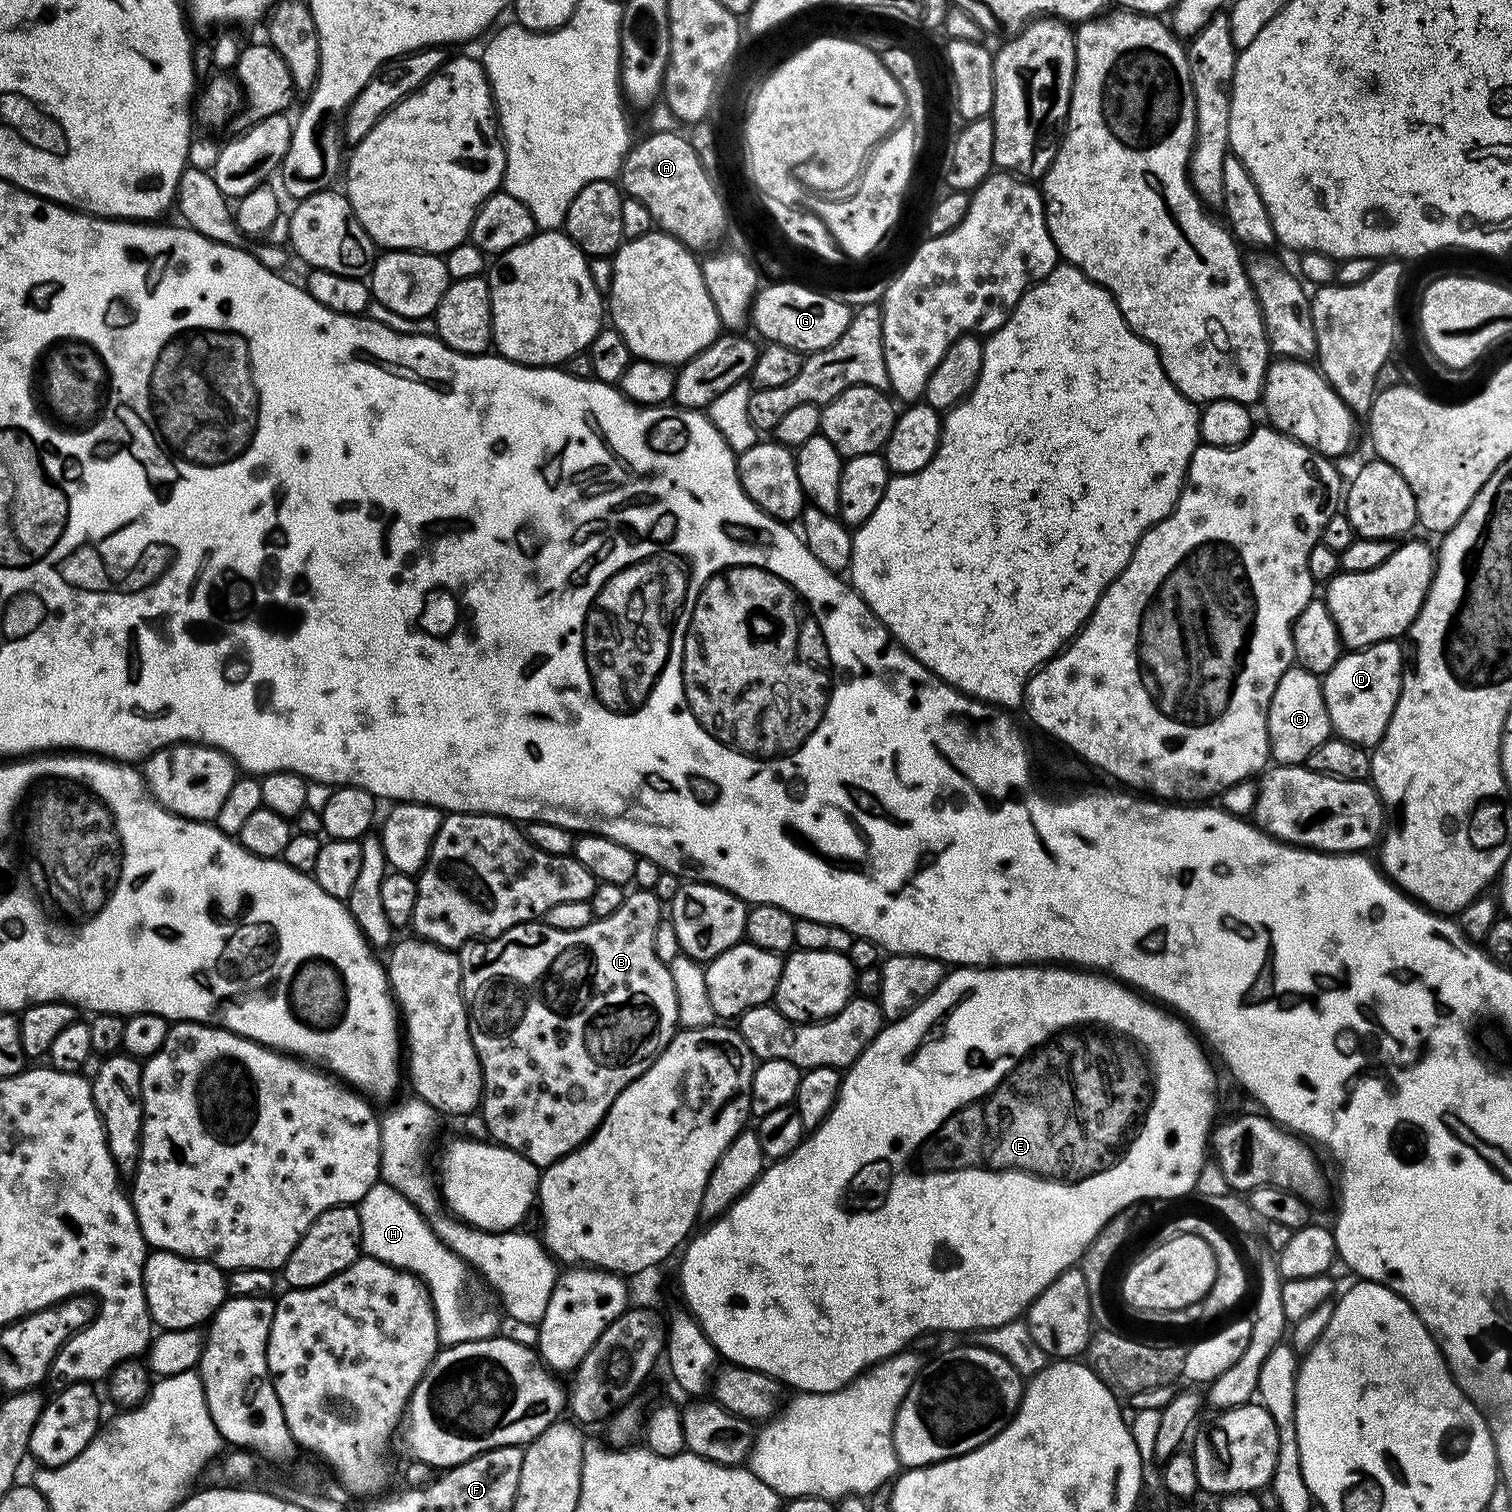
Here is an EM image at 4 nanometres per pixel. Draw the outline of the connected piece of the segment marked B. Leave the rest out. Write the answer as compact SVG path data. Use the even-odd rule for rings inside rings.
M632 890L632 892L629 891L627 895L625 895L622 906L618 906L618 910L614 910L614 914L594 918L589 924L582 926L582 930L554 930L554 926L550 926L543 922L515 924L514 926L510 926L510 930L506 930L502 934L498 934L491 938L470 940L458 949L460 965L462 966L462 982L460 983L460 989L464 991L464 1005L468 1008L468 1029L470 1030L470 1038L474 1042L474 1050L480 1059L480 1069L482 1070L482 1078L484 1079L484 1094L480 1098L480 1108L482 1109L482 1113L484 1112L484 1124L488 1127L489 1134L487 1133L487 1135L491 1137L495 1143L502 1144L504 1147L514 1150L518 1154L522 1154L522 1158L534 1162L536 1167L541 1170L548 1168L554 1162L558 1162L566 1154L570 1154L574 1149L579 1148L580 1145L587 1142L587 1140L595 1134L596 1127L598 1127L606 1118L610 1106L614 1106L614 1098L618 1098L618 1094L622 1094L622 1090L626 1090L626 1086L630 1086L630 1082L634 1082L638 1079L638 1077L651 1066L652 1061L659 1056L661 1050L676 1037L679 1025L678 994L675 993L674 979L671 978L669 965L659 960L659 956L655 950L655 932L658 930L659 924L662 921L660 908L662 908L662 901L657 898L651 890Z

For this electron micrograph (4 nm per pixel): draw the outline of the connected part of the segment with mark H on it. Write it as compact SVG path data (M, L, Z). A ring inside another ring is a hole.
M378 1182L360 1200L363 1255L386 1262L401 1272L410 1272L424 1284L432 1300L441 1345L485 1340L501 1331L500 1316L492 1308L479 1308L468 1301L468 1273L465 1260L442 1244L431 1223L397 1189Z

